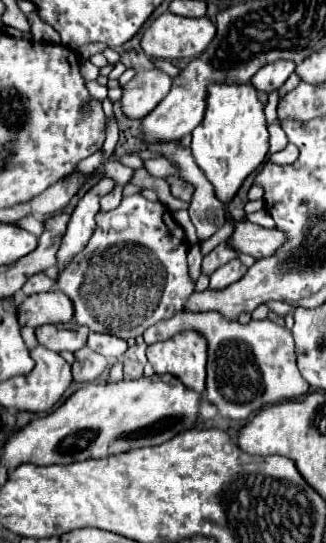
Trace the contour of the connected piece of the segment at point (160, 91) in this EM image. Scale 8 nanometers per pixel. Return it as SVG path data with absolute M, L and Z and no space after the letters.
M142 70L128 84L124 84L124 94L120 98L122 112L128 118L144 118L150 114L160 100L170 92L172 78L162 70Z

